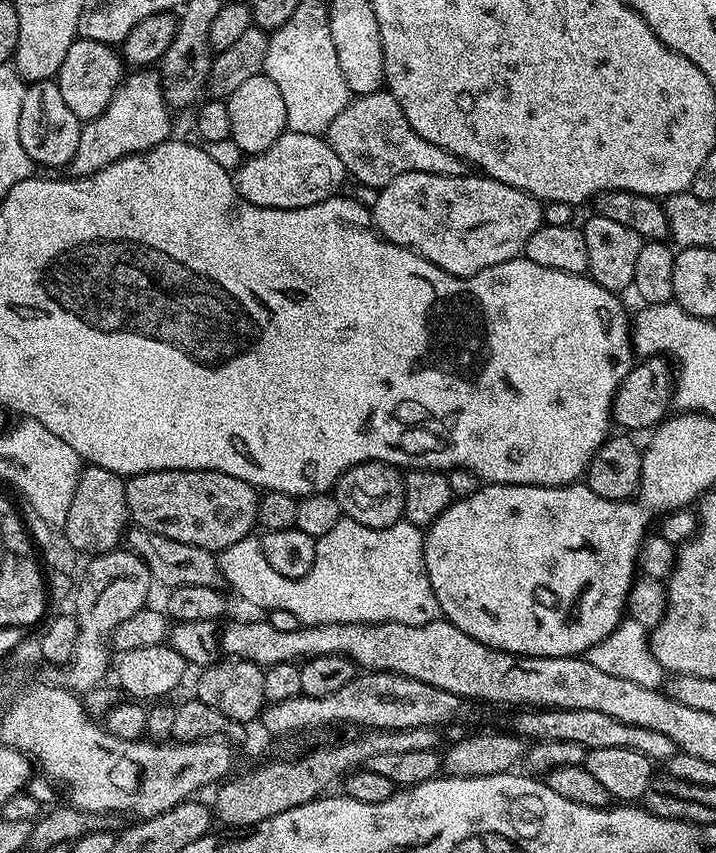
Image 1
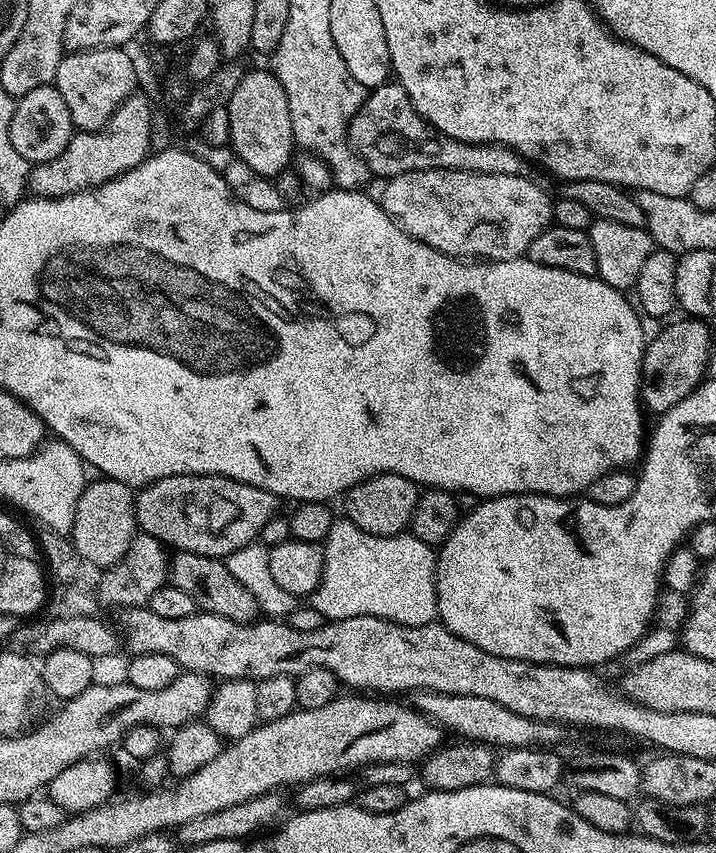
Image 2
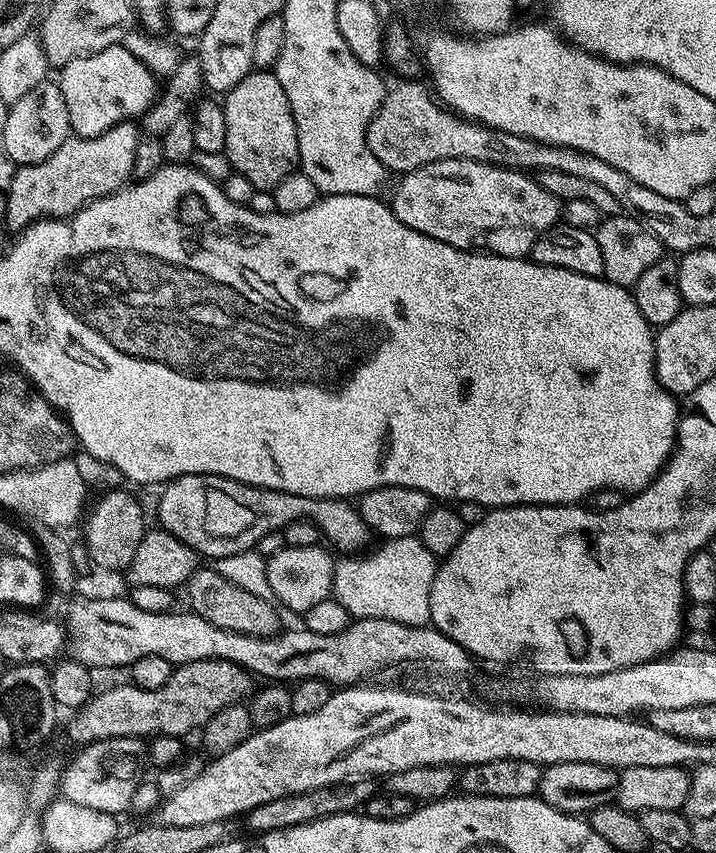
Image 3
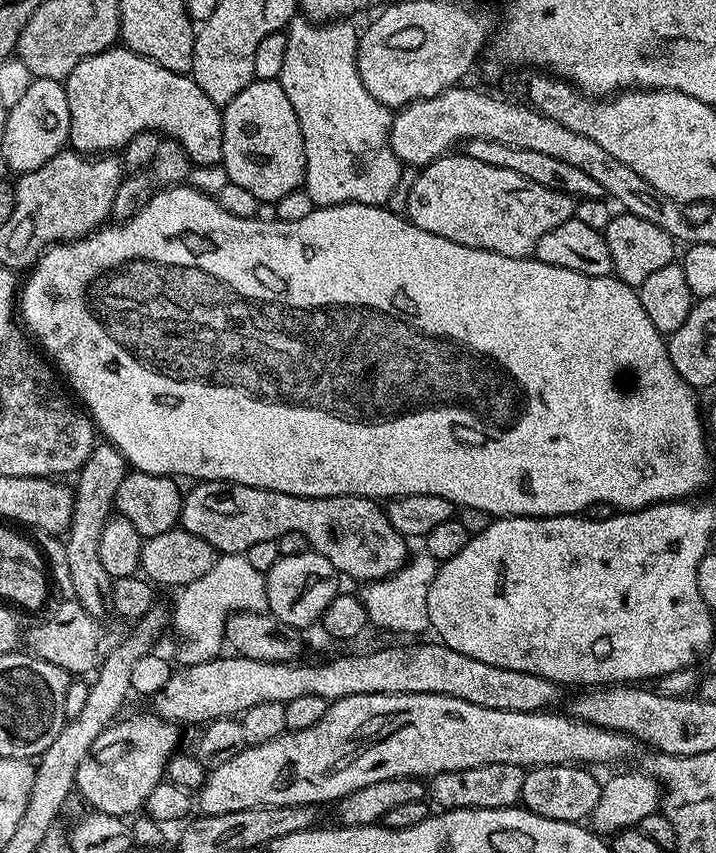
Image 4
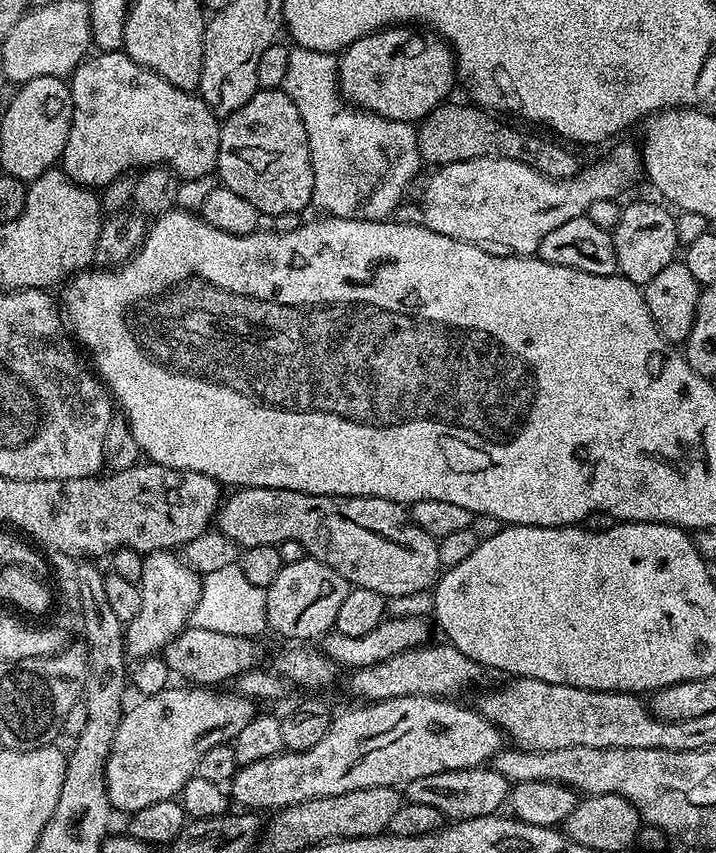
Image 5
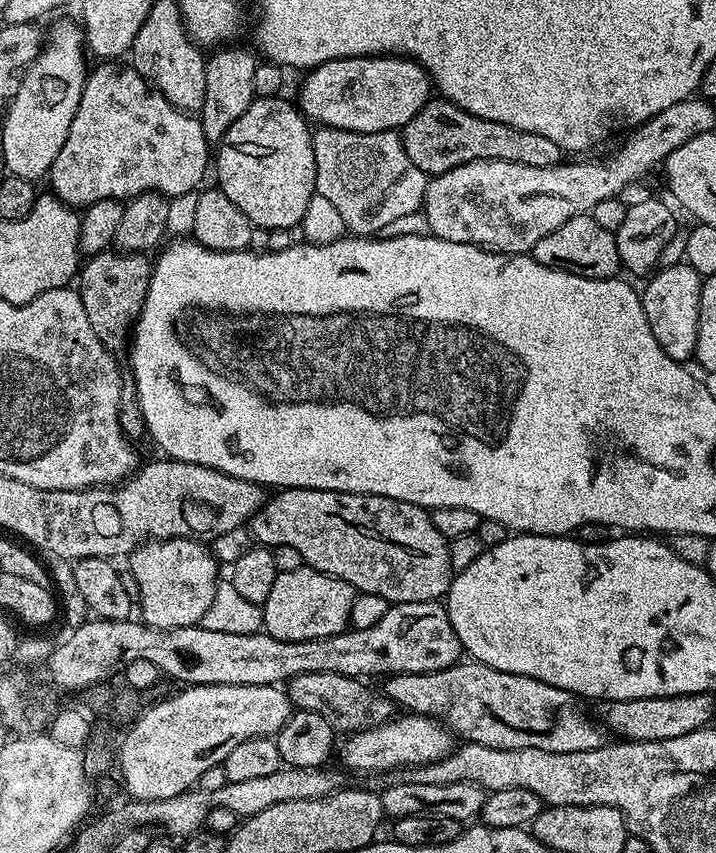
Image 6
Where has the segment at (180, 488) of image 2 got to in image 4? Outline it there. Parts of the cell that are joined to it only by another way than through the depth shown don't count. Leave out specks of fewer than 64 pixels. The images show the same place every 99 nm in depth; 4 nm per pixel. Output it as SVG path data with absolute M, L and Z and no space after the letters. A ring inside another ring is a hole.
M205 480L196 482L191 485L193 488L183 493L184 507L180 514L179 527L185 528L190 534L198 534L198 538L202 538L204 542L210 542L210 546L216 548L217 553L225 552L242 552L247 553L250 546L255 546L258 542L270 542L282 538L282 534L290 534L297 532L298 534L306 534L306 542L309 549L318 554L322 554L322 558L326 558L336 567L336 571L341 577L352 580L360 580L359 582L371 582L373 580L384 580L388 576L394 575L400 570L400 567L409 559L410 551L408 552L409 541L402 534L398 534L398 530L394 530L394 526L390 526L390 518L387 511L383 507L380 508L375 499L367 496L295 496L294 494L282 494L278 490L266 490L265 488L255 488L254 486L246 486L245 484L234 484L230 480Z

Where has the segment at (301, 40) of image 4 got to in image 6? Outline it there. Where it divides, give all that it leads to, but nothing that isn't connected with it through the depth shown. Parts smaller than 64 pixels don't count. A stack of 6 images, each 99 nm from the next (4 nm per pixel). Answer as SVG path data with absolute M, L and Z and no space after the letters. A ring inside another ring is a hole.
M317 127L312 133L312 145L314 146L314 166L316 167L316 194L322 195L338 210L339 216L345 222L347 231L351 235L361 238L372 238L378 230L382 230L382 226L386 226L389 222L396 221L397 218L403 218L406 214L414 214L421 211L424 207L424 195L428 189L429 177L422 170L418 170L418 166L414 166L414 162L410 162L410 157L406 155L404 142L399 131L391 132L351 132L350 130L338 130L337 128Z

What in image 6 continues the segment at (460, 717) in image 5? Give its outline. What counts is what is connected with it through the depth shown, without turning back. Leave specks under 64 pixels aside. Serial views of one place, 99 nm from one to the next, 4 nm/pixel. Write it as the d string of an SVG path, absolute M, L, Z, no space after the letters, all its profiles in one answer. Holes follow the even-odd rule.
M400 714L400 717L389 718L380 724L377 728L367 728L361 732L353 732L347 737L348 740L338 752L338 760L345 764L343 767L349 773L352 772L392 772L395 773L401 768L414 768L418 764L429 764L438 762L452 753L454 747L453 733L449 732L443 724L436 720L431 720L429 716L417 716L415 714Z

